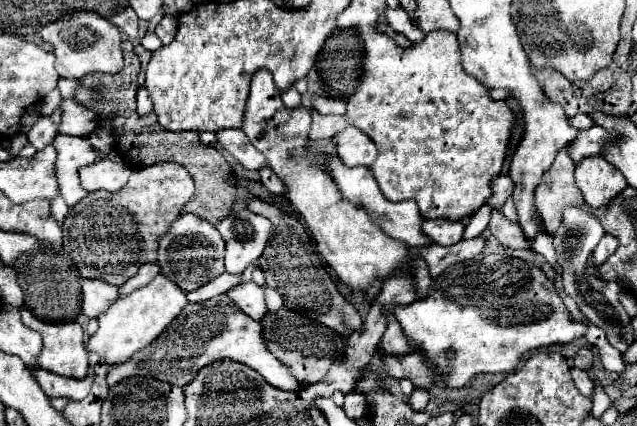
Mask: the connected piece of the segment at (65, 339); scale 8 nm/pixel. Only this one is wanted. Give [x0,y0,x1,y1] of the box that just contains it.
[23,315,89,379]

